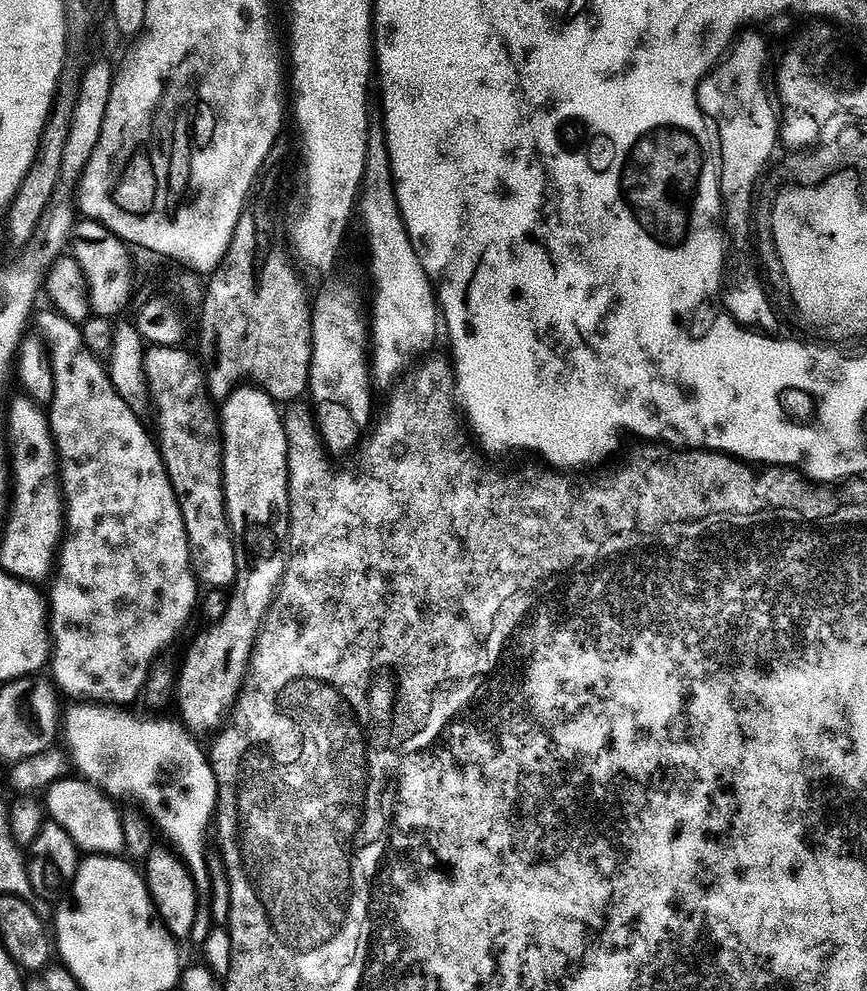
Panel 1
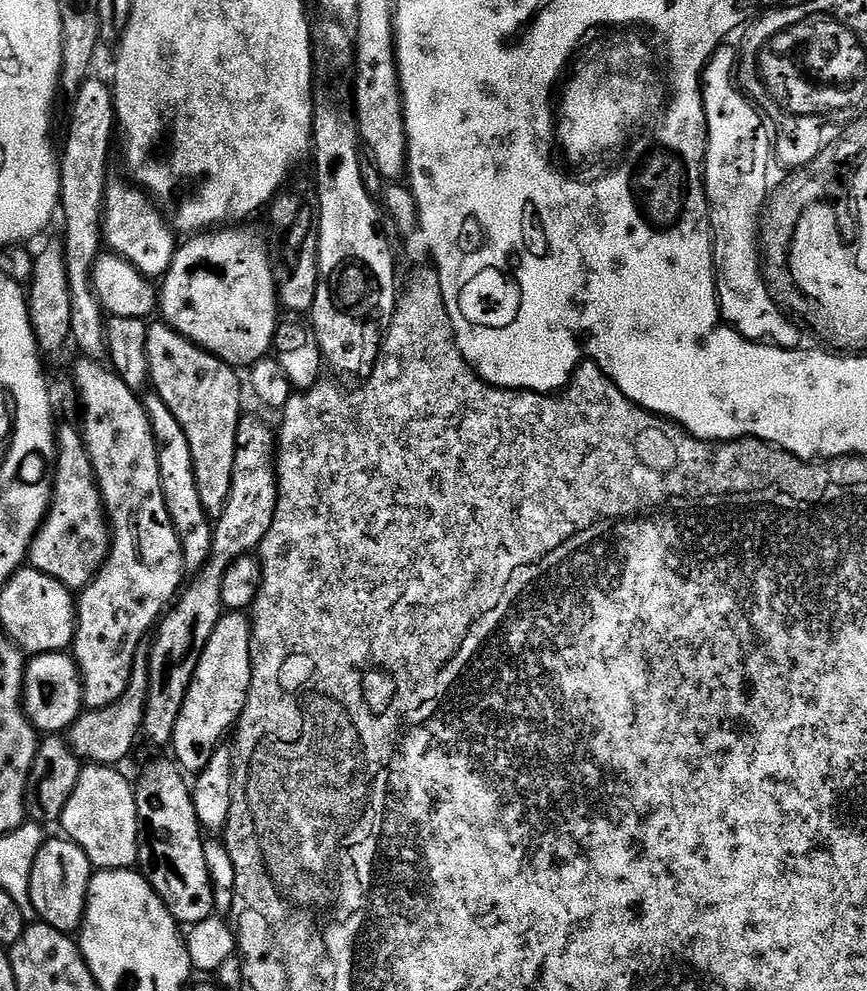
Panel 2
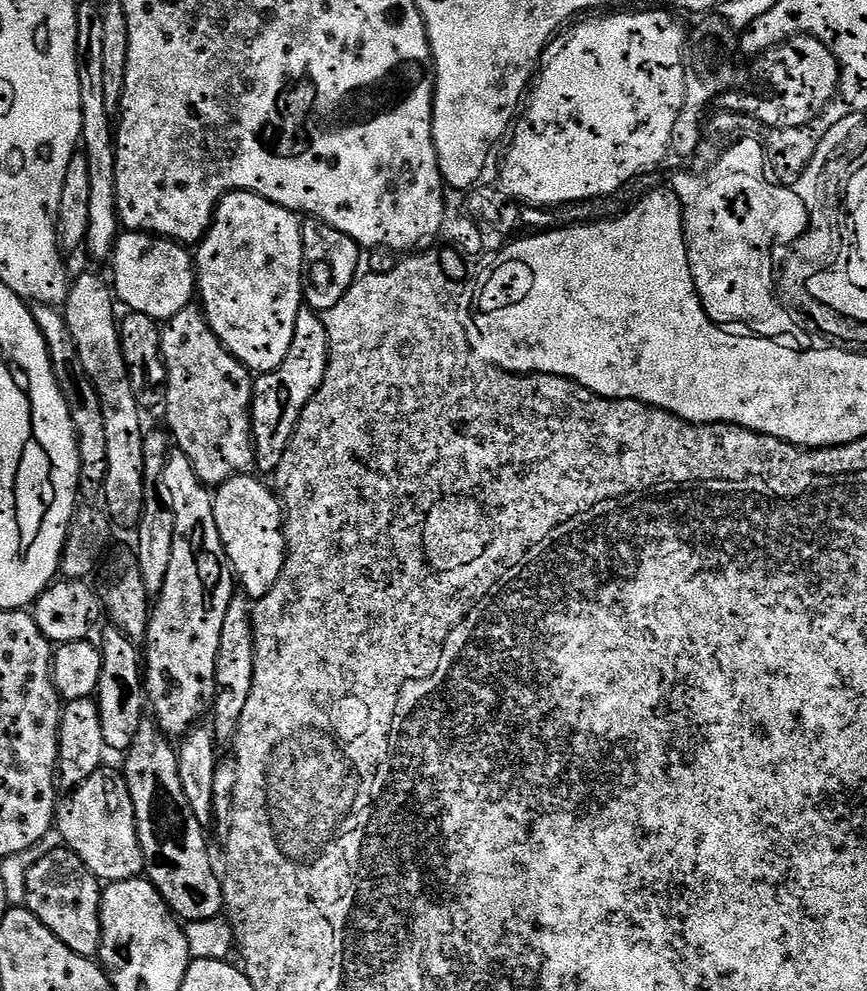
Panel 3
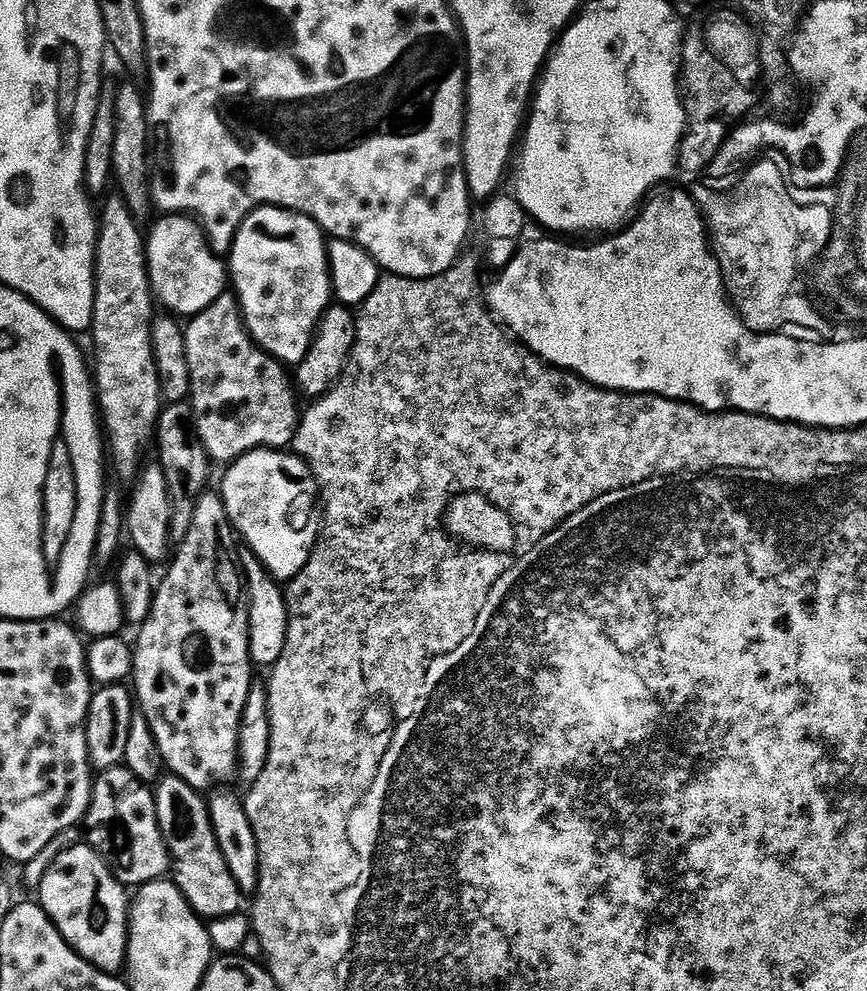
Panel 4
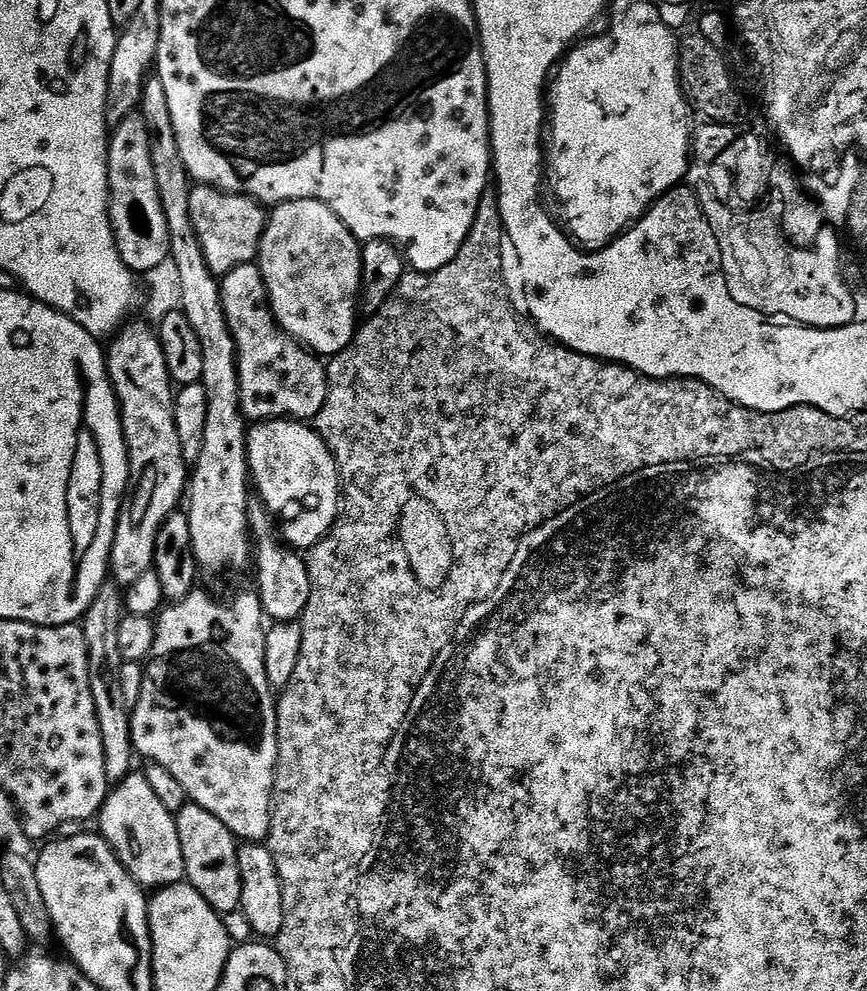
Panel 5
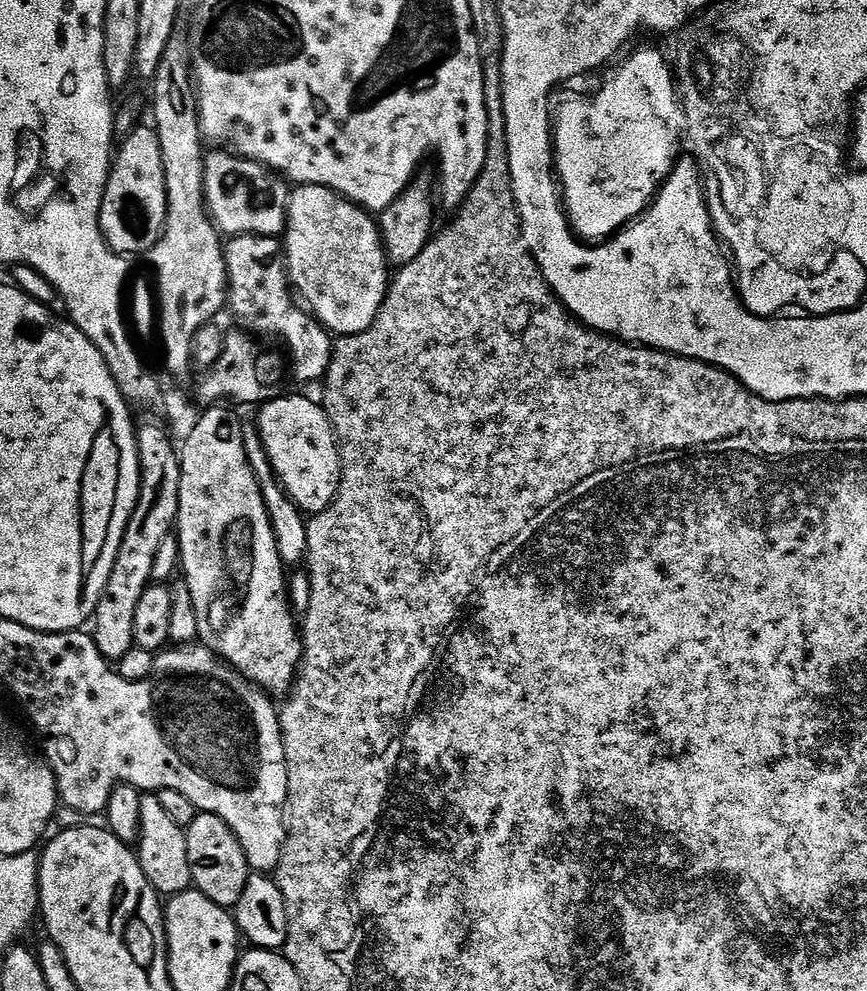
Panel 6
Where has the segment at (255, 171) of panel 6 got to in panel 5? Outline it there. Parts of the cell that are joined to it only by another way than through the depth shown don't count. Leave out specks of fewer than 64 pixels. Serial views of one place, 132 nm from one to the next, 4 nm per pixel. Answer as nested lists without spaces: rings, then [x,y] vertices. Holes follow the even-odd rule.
[[[201,184],[193,187],[191,198],[190,218],[212,272],[223,274],[239,264],[251,264],[257,259],[266,223],[265,205],[251,196],[226,195]]]

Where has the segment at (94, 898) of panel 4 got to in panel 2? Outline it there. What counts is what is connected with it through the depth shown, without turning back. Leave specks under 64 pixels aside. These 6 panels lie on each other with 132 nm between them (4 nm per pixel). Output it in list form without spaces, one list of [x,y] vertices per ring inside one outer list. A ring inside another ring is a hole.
[[[45,839],[42,850],[38,850],[38,858],[34,858],[34,870],[30,874],[30,902],[34,902],[36,915],[43,923],[72,934],[83,925],[94,869],[74,841],[59,839]]]

